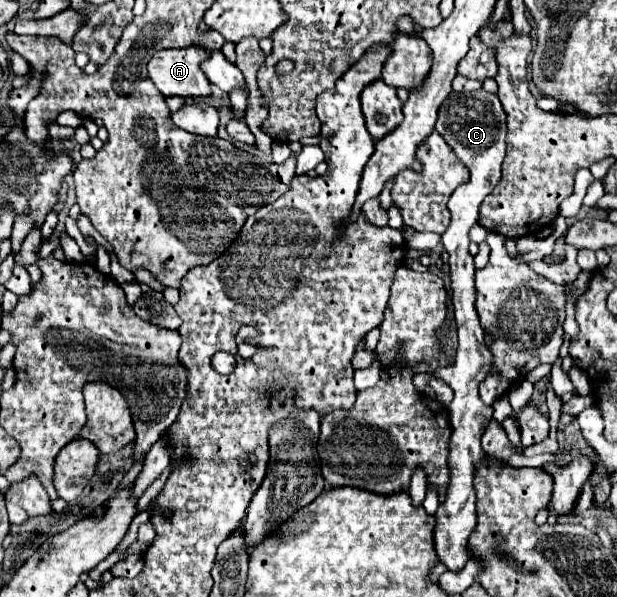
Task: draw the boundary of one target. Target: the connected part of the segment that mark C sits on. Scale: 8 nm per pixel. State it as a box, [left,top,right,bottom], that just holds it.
[433,91,505,571]

